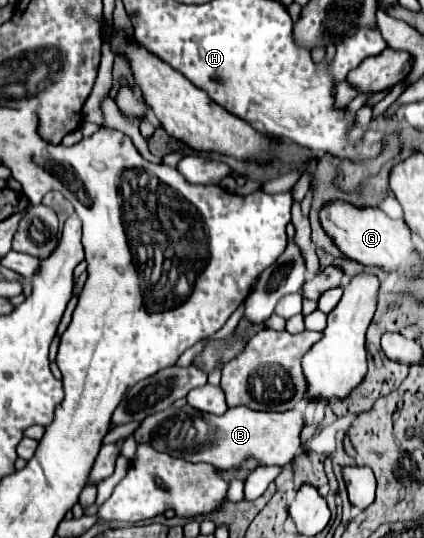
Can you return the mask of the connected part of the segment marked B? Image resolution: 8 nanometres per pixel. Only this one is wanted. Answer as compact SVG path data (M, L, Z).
M193 406L167 408L147 416L133 432L137 444L151 444L157 452L183 458L187 462L207 462L217 468L229 470L245 462L245 458L257 458L263 466L285 466L299 450L299 434L303 420L299 410L289 412L257 412L247 406L229 408L223 416L205 414Z

